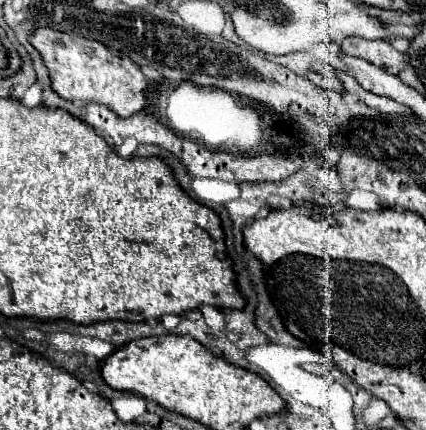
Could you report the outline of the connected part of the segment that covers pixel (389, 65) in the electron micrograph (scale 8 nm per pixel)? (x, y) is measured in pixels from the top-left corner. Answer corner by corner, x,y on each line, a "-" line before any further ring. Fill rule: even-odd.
350,36
342,42
342,50
346,50
346,54
350,56
358,56
358,58
364,58
368,60
370,64
386,70
388,74
398,74
400,70
408,68
410,62
404,54
396,52
392,48
390,42
382,42
382,40
364,40
364,38
356,38
356,36

